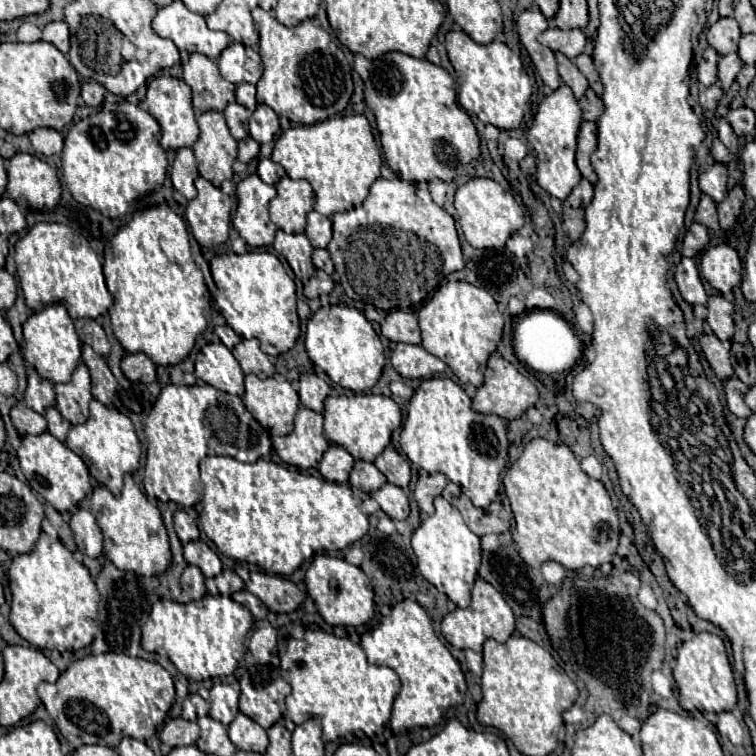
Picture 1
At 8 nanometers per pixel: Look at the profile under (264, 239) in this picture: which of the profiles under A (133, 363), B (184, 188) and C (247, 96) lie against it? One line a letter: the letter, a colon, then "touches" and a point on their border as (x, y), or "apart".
A: apart
B: apart
C: apart

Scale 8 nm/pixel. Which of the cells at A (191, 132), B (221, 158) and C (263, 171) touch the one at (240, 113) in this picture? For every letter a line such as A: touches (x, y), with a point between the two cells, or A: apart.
A: apart
B: touches (228, 127)
C: apart

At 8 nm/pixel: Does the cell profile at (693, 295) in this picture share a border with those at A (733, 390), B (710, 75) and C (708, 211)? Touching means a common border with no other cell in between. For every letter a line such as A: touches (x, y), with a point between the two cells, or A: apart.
A: apart
B: apart
C: apart

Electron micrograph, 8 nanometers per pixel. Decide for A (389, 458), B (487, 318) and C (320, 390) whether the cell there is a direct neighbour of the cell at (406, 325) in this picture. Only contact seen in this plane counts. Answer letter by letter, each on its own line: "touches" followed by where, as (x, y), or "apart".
A: apart
B: touches (419, 327)
C: apart

